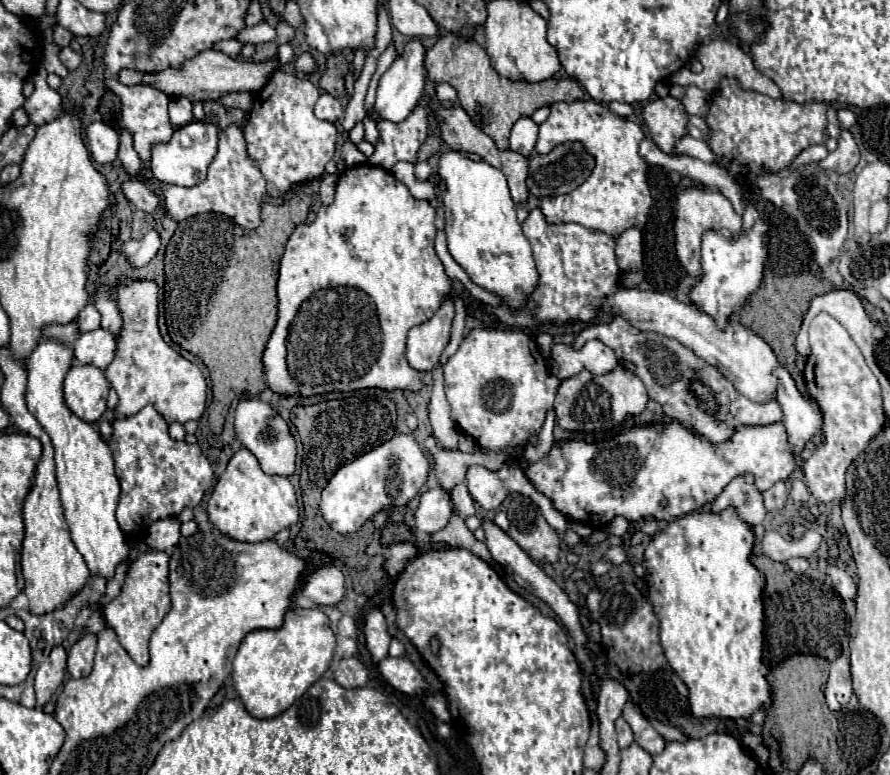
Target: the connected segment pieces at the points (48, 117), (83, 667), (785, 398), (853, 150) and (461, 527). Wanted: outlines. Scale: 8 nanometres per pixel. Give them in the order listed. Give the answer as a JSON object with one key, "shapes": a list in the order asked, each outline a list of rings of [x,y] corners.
{"shapes":[[[[43,68],[31,76],[35,90],[23,104],[23,108],[29,116],[29,122],[37,124],[37,126],[47,124],[61,114],[61,96],[47,86],[45,78],[47,78],[47,72]]],[[[79,636],[79,640],[71,646],[67,670],[73,678],[89,676],[89,672],[93,670],[95,646],[97,646],[97,636]]],[[[777,366],[777,402],[785,414],[783,420],[787,426],[789,442],[793,444],[795,452],[801,452],[805,442],[819,430],[821,418],[801,396],[795,380],[783,366]]],[[[841,130],[837,150],[831,152],[825,160],[821,160],[821,166],[835,174],[849,174],[857,166],[857,162],[859,162],[859,148],[855,144],[855,138],[849,130]]],[[[457,512],[451,518],[451,522],[443,530],[439,530],[435,534],[435,538],[439,538],[439,542],[443,542],[443,544],[449,544],[451,548],[465,548],[465,550],[473,552],[475,556],[479,556],[481,560],[489,560],[491,562],[491,554],[489,554],[487,546],[483,542],[475,540],[475,536],[467,530],[463,518],[457,516]]]]}

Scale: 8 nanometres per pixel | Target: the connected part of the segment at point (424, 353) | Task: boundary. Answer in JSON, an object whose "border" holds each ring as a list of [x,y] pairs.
{"border":[[[445,300],[439,312],[421,326],[409,330],[405,356],[411,368],[419,372],[431,372],[451,340],[451,322],[453,322],[453,302]]]}

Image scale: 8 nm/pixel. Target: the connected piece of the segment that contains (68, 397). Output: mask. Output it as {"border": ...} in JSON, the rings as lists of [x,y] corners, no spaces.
{"border":[[[75,364],[65,376],[65,404],[85,422],[97,422],[107,410],[109,382],[103,370]]]}

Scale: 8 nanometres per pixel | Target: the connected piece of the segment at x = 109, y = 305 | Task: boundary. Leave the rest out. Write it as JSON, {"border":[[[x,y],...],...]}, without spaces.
{"border":[[[101,288],[101,290],[97,292],[97,296],[95,296],[95,306],[97,306],[99,314],[101,314],[101,328],[105,328],[105,330],[113,332],[115,336],[119,336],[121,324],[123,324],[121,312],[119,312],[117,304],[109,298],[109,292],[107,292],[107,290]]]}

